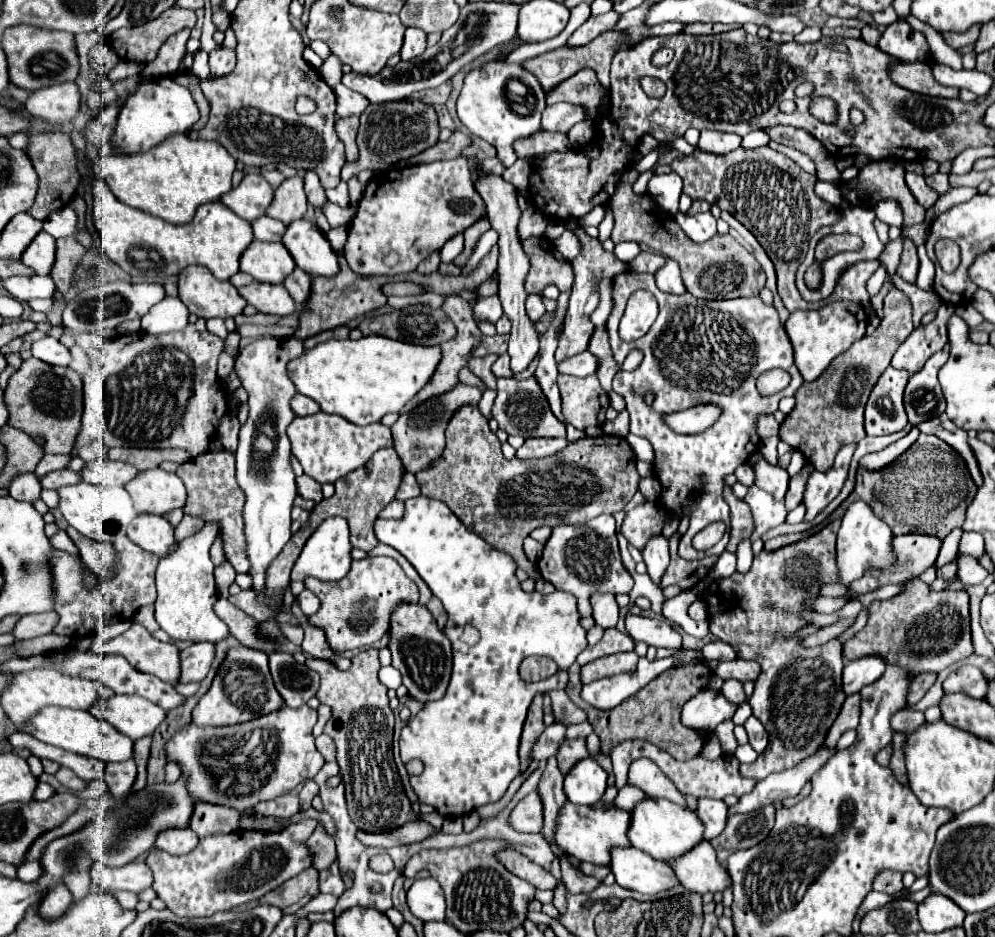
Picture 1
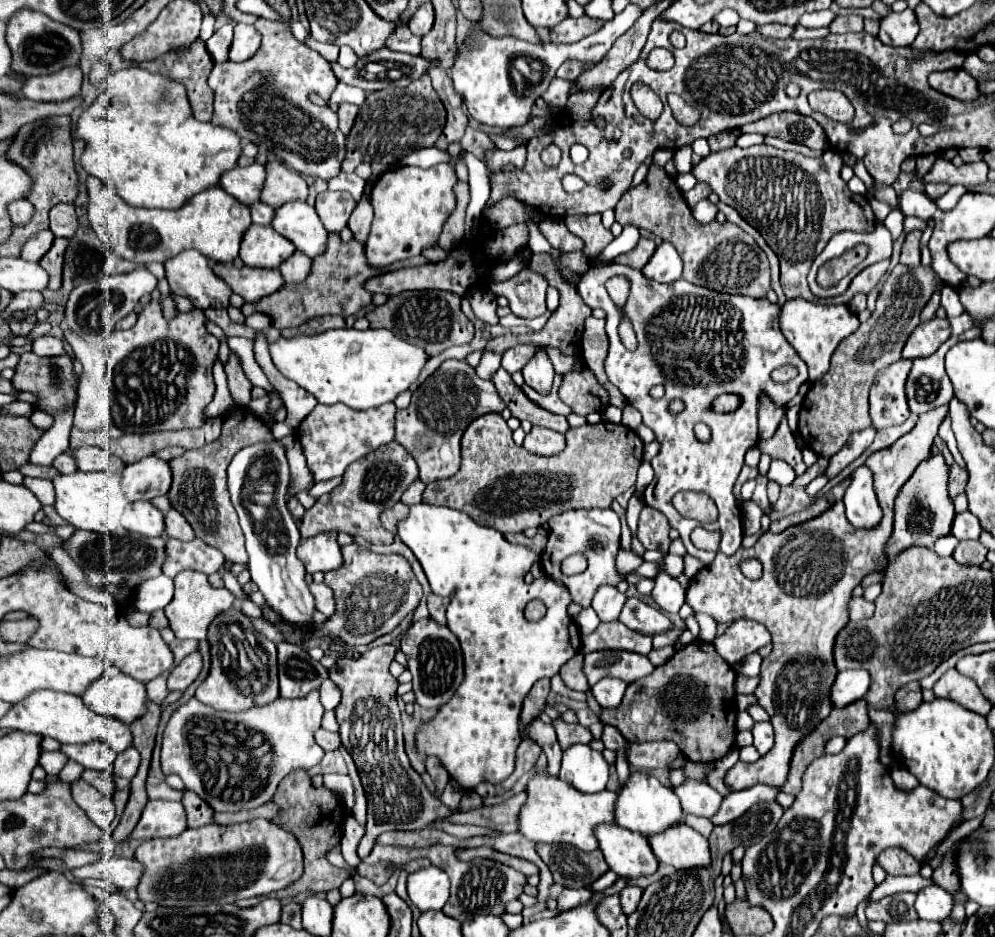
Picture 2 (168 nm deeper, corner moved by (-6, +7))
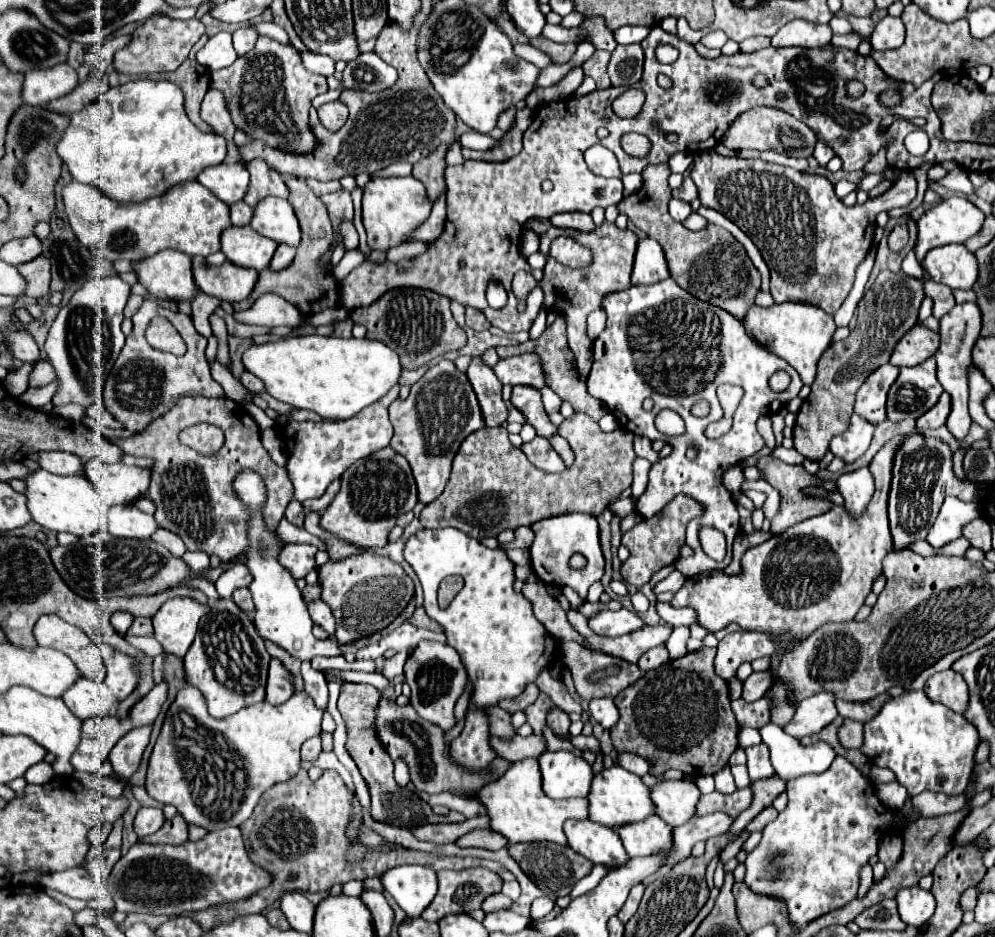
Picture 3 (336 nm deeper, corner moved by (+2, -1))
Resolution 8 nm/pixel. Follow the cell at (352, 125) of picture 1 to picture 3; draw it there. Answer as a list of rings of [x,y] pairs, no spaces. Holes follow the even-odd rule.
[[[332,101],[332,103],[324,103],[322,107],[316,109],[318,111],[318,117],[320,117],[320,123],[330,129],[330,131],[336,131],[340,129],[346,119],[348,119],[348,109],[342,105],[342,101]]]

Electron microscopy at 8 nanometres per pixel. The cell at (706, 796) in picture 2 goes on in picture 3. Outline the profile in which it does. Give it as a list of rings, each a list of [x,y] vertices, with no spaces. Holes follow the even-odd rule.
[[[666,779],[650,787],[650,799],[654,803],[656,815],[664,819],[670,827],[676,827],[692,819],[692,813],[696,811],[696,801],[700,799],[700,791],[690,779]]]

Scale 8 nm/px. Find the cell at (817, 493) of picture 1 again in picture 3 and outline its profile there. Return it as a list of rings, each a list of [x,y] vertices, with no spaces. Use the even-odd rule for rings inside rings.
[[[854,413],[850,419],[850,427],[844,433],[832,437],[830,451],[838,457],[844,457],[846,463],[852,463],[860,455],[864,455],[864,451],[872,441],[872,433],[874,425]]]

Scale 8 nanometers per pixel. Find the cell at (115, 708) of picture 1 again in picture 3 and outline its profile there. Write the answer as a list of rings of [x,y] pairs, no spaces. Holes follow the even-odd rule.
[[[80,677],[74,685],[70,685],[64,691],[62,701],[82,721],[104,713],[114,713],[116,705],[110,689],[104,683],[92,681],[88,677]]]

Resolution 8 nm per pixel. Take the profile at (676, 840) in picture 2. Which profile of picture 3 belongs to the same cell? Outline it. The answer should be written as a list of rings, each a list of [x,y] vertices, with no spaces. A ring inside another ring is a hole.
[[[650,815],[644,821],[618,825],[612,831],[618,833],[628,857],[644,857],[648,853],[658,853],[660,849],[668,849],[672,827],[668,827],[660,817]]]

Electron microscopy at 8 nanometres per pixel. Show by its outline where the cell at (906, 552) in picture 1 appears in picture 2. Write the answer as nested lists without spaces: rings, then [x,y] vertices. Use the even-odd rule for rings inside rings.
[[[936,455],[922,461],[912,473],[912,477],[904,483],[894,505],[894,531],[884,547],[886,559],[894,559],[896,555],[900,555],[902,551],[914,545],[930,549],[940,537],[950,535],[952,521],[954,521],[954,503],[946,493],[948,489],[946,477],[948,477],[948,469],[944,465],[944,457]]]

